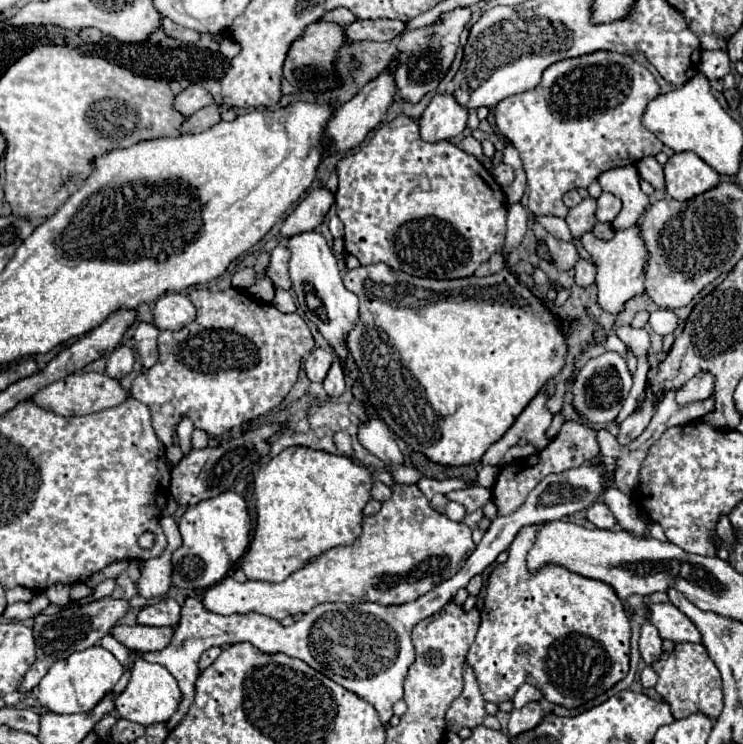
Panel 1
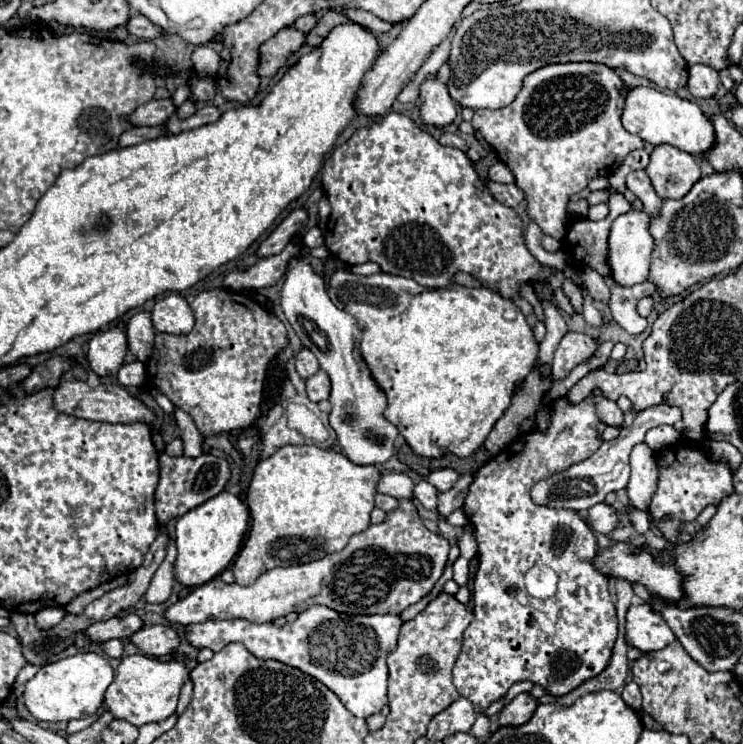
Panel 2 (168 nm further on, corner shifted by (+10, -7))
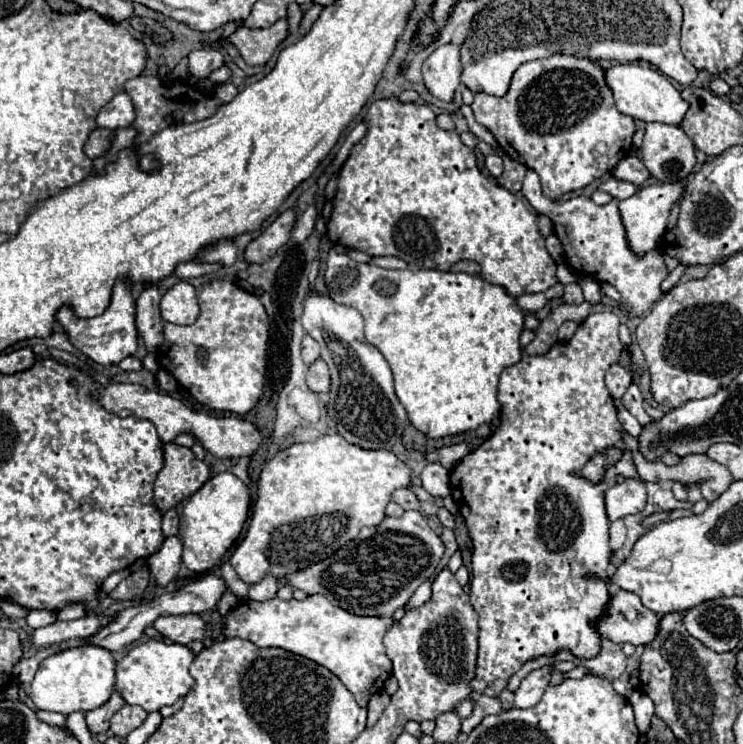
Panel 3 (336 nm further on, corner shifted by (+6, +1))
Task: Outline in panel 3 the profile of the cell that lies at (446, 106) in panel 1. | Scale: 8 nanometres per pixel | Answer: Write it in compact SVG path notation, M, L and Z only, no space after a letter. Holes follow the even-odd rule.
M444 44L436 48L422 64L422 76L426 88L440 100L452 100L456 88L460 88L460 46Z

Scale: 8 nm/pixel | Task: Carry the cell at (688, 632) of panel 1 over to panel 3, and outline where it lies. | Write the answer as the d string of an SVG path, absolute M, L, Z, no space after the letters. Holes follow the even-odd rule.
M610 592L606 616L596 624L598 634L616 644L630 642L634 646L650 644L656 638L658 618L642 606L640 598L632 592Z

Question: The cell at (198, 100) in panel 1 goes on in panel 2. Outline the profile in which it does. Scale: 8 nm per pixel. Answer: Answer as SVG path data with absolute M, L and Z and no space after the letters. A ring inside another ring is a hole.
M170 98L168 100L150 100L148 104L136 108L136 112L132 116L128 116L126 120L132 122L134 126L158 126L158 124L164 124L174 114L176 114L176 106Z

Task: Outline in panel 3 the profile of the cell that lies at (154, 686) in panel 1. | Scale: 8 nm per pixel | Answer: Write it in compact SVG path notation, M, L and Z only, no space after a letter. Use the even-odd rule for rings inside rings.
M148 640L132 648L116 664L116 690L128 704L138 704L146 712L160 710L162 706L170 706L178 698L186 696L188 690L194 686L194 678L188 672L192 660L194 652L188 646L166 644L162 640Z

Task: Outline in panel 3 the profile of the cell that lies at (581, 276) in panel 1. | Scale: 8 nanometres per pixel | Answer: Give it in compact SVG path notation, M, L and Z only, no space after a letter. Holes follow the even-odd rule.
M576 282L566 284L566 286L564 286L564 296L562 296L562 300L564 300L566 304L582 304L582 302L584 302L582 288L580 288Z

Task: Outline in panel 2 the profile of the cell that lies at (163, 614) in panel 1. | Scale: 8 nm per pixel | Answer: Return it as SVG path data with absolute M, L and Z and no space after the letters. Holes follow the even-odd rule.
M136 614L126 616L114 616L106 622L96 622L86 630L86 636L92 640L112 640L112 638L130 638L134 632L138 632L144 626L144 620Z

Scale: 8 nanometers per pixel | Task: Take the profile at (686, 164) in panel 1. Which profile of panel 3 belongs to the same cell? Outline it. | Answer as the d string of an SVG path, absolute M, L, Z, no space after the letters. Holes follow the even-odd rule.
M662 122L646 124L640 154L648 172L660 184L686 180L696 166L694 144L686 132Z

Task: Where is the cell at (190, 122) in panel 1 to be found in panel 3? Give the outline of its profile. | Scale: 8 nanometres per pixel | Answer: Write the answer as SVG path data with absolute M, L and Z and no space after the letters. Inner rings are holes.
M92 130L86 144L84 144L84 152L88 158L98 158L102 154L108 152L110 148L110 136L112 136L112 130Z

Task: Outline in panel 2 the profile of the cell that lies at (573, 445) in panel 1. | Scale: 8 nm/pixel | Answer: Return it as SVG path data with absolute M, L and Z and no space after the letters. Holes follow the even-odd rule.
M590 396L576 406L560 398L552 404L552 412L552 422L546 434L540 434L538 430L520 434L474 474L470 494L464 502L464 512L476 530L480 568L474 578L474 620L464 632L464 646L452 674L460 696L468 698L480 710L486 710L492 702L504 698L508 688L520 680L542 684L554 698L572 692L606 670L618 636L616 608L610 600L608 578L590 564L598 550L590 526L574 510L548 510L530 500L532 484L590 458L602 444L596 438L596 426L600 420ZM536 564L550 566L560 578L558 592L548 600L532 598L526 592L524 574Z

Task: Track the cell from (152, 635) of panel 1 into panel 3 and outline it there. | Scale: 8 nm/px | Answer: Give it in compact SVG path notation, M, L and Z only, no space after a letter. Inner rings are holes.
M180 614L164 616L154 622L154 628L168 640L178 644L190 644L192 640L204 640L206 622L200 614Z

